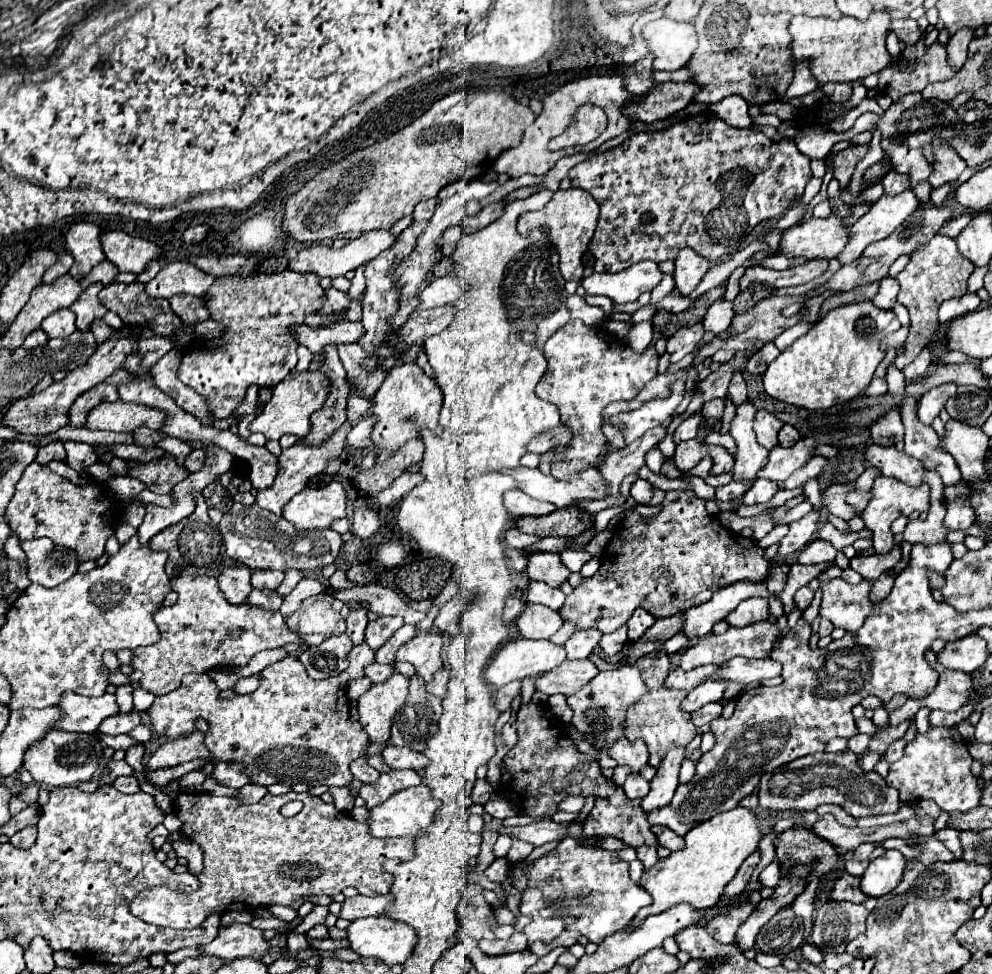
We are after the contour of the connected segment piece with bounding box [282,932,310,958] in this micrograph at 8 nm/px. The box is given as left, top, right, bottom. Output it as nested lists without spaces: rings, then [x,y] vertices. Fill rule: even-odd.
[[[290,932],[288,948],[286,948],[286,952],[282,952],[282,958],[294,958],[298,950],[306,950],[306,948],[310,948],[308,946],[308,940],[306,940],[306,934]]]

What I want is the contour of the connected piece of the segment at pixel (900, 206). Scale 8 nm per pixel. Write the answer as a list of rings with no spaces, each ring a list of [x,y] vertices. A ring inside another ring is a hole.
[[[906,190],[896,196],[882,196],[872,206],[872,210],[850,228],[850,240],[846,248],[838,254],[840,264],[856,262],[866,246],[888,238],[916,208],[918,198],[912,190]]]

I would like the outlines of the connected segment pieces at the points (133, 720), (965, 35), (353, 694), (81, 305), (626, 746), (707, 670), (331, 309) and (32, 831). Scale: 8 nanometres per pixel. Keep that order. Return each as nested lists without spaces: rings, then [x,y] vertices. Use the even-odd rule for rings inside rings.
[[[132,710],[128,714],[116,714],[116,716],[106,718],[100,724],[100,732],[102,734],[112,734],[112,736],[116,736],[116,734],[128,734],[138,724],[140,724],[140,712],[138,710]]]
[[[964,28],[962,32],[956,32],[948,40],[948,44],[946,44],[946,48],[948,48],[948,64],[950,64],[950,68],[954,72],[960,72],[960,68],[964,66],[966,56],[968,56],[968,44],[970,44],[972,38],[974,38],[974,34],[968,28]]]
[[[364,676],[363,679],[361,678],[350,681],[346,690],[349,700],[357,701],[358,698],[370,688],[371,685],[371,680],[369,680],[366,676]]]
[[[90,284],[88,288],[84,288],[78,296],[78,300],[70,306],[70,310],[74,310],[74,314],[78,316],[76,318],[76,326],[86,332],[92,324],[92,320],[96,318],[102,318],[108,310],[100,304],[98,300],[98,292],[102,290],[104,286],[102,284]]]
[[[620,738],[616,740],[616,744],[608,750],[608,754],[618,762],[618,764],[626,764],[634,770],[634,774],[640,772],[640,768],[644,764],[648,764],[648,750],[646,750],[646,744],[642,744],[642,740],[626,740],[626,738]]]
[[[698,666],[694,670],[684,672],[682,668],[674,668],[668,678],[666,678],[666,686],[668,688],[676,688],[676,690],[684,690],[690,692],[694,686],[698,686],[706,676],[710,676],[716,670],[716,666]]]
[[[328,288],[326,290],[326,302],[316,314],[336,314],[336,312],[348,308],[348,302],[350,302],[350,298],[346,292],[340,292],[336,288]]]
[[[26,826],[22,830],[18,830],[10,842],[16,846],[16,848],[30,848],[30,844],[34,844],[36,840],[36,828],[34,826]]]

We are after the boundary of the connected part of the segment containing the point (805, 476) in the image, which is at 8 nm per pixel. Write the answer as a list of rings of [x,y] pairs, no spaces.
[[[812,456],[802,468],[798,468],[786,482],[784,482],[784,486],[786,488],[798,488],[798,486],[802,486],[806,480],[810,480],[810,478],[816,478],[820,472],[822,472],[822,468],[826,466],[826,458],[824,456]]]

